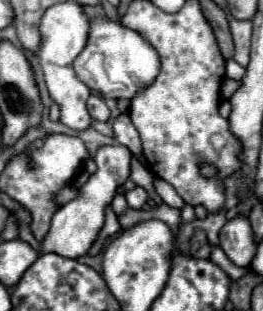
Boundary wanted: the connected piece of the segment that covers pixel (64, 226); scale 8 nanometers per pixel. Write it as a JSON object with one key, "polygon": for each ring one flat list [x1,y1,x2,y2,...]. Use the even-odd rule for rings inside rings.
{"polygon":[[105,145,97,151,95,163,97,163,97,171,79,189,79,197,69,201,67,205,63,205,55,213,55,219,51,221,51,229,45,235,45,239,41,241,41,253,55,253,55,255,61,255,61,257,67,257,67,259,79,259,89,251,91,243,95,241,97,233,103,227,105,207,113,201,115,189,119,185,123,185,125,179,129,177,131,151,123,145]]}

